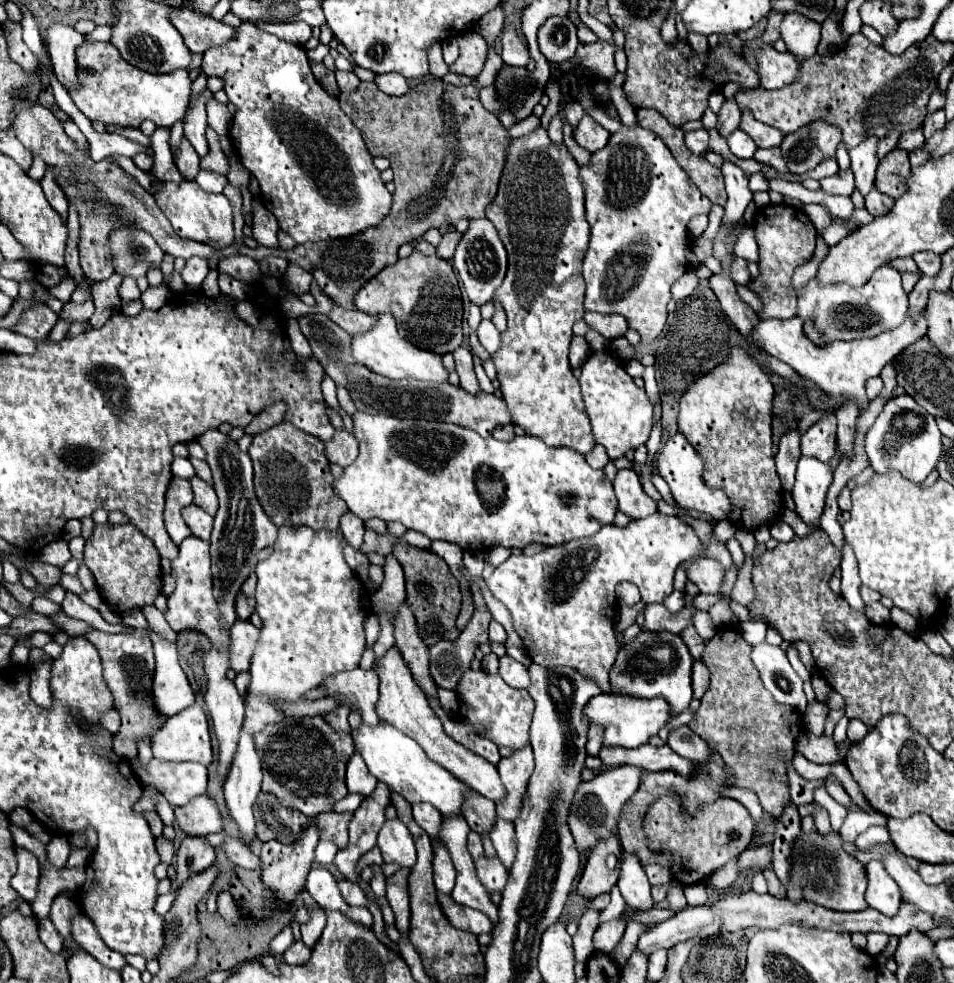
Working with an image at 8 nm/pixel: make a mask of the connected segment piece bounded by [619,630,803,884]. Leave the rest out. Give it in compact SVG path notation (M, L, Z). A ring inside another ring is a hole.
M717 630L711 640L705 642L705 652L701 662L711 672L711 684L697 718L689 724L693 732L701 732L701 738L711 748L709 762L695 762L699 772L695 778L681 778L677 772L645 772L637 792L627 800L619 818L619 842L625 852L635 854L651 884L665 884L673 880L671 876L671 856L667 852L653 852L647 848L643 834L643 818L649 806L665 794L683 796L683 808L695 814L701 804L711 804L721 798L721 784L735 784L757 794L765 812L773 818L783 814L789 802L789 778L785 762L795 756L795 738L803 732L799 726L799 714L787 704L775 702L771 692L763 688L759 672L751 664L751 646L743 640L737 630ZM723 750L723 756L717 752Z

